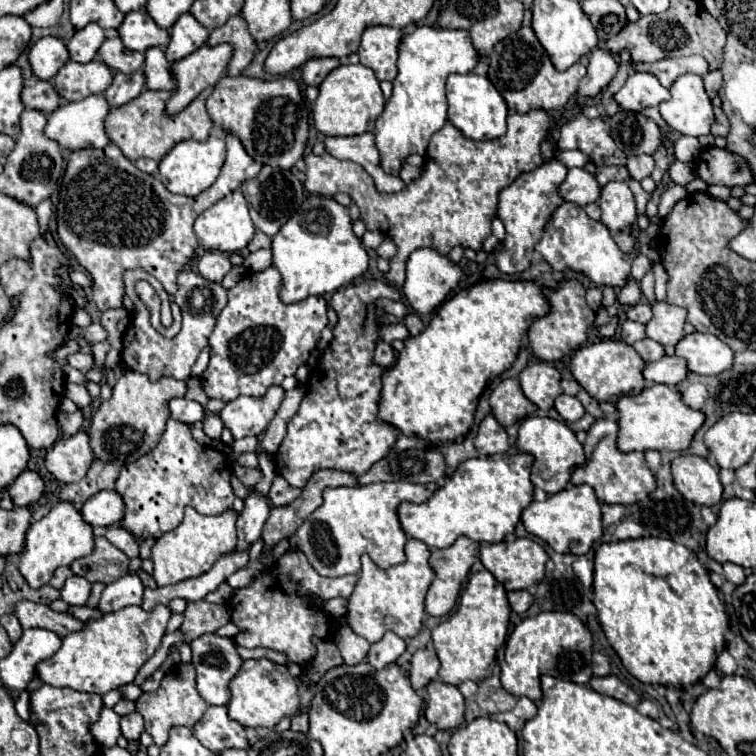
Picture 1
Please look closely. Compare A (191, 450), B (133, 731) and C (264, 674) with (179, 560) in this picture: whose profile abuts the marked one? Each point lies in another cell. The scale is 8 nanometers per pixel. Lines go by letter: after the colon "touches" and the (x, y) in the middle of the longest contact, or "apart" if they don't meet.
A: touches (198, 512)
B: apart
C: apart

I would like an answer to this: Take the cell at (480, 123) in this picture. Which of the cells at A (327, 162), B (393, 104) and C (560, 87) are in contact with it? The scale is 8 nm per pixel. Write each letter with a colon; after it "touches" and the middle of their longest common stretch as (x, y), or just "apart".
A: touches (479, 140)
B: touches (444, 89)
C: touches (499, 92)

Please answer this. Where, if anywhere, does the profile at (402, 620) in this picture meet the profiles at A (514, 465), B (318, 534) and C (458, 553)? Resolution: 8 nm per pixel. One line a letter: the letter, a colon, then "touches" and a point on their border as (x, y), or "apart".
A: touches (420, 541)
B: touches (378, 565)
C: touches (430, 583)

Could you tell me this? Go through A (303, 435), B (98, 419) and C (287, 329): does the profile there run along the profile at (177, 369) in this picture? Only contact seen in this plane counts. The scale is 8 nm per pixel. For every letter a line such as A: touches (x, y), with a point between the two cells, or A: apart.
A: apart
B: touches (158, 379)
C: touches (217, 317)

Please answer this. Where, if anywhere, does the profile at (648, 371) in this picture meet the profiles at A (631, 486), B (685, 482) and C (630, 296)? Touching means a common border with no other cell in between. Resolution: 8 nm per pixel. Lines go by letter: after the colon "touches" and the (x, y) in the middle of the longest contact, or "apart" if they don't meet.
A: apart
B: apart
C: apart

